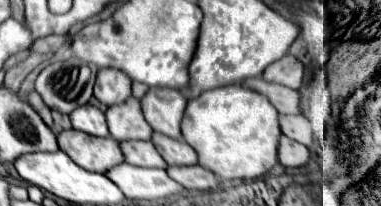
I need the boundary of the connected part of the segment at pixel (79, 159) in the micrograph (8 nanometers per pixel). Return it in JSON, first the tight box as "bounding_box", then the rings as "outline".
{"bounding_box":[57,130,125,174],"outline":[[[65,130],[57,134],[59,148],[77,162],[81,168],[105,174],[109,168],[125,162],[121,146],[111,136],[107,138],[93,138],[89,134],[77,130]]]}

